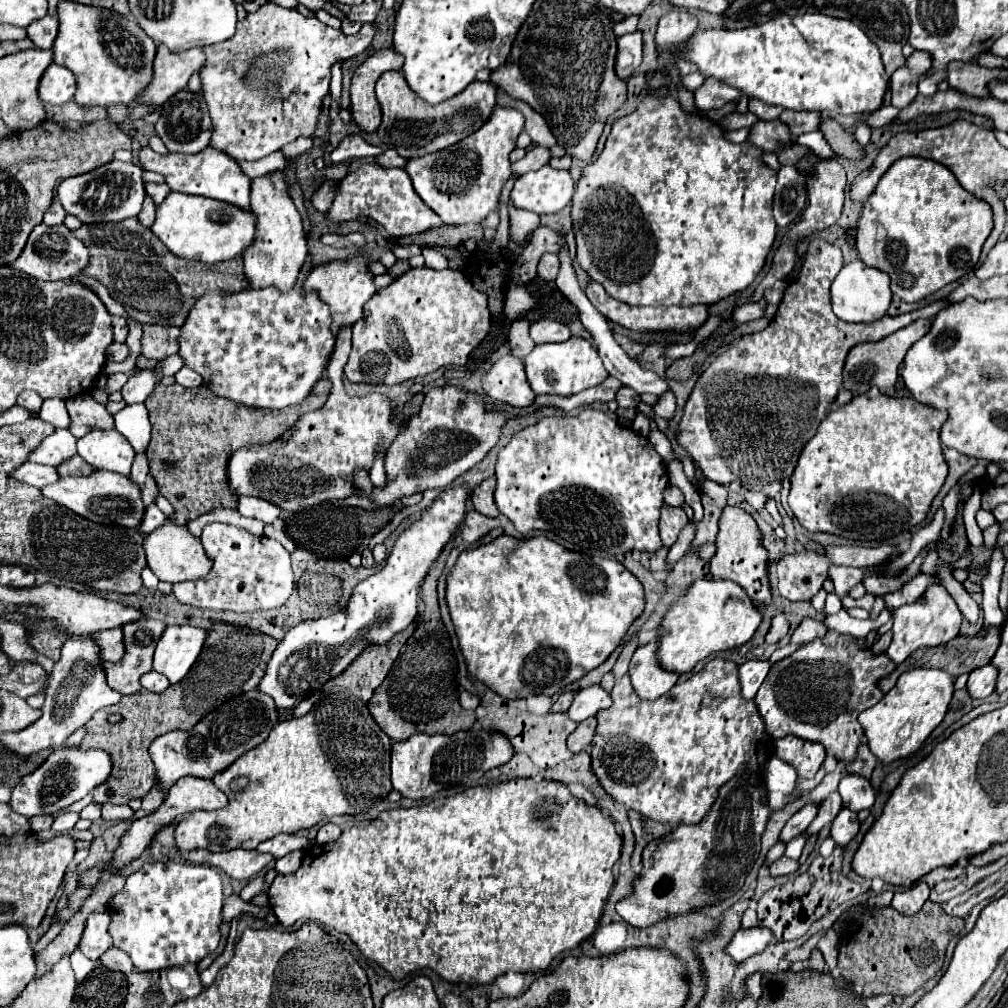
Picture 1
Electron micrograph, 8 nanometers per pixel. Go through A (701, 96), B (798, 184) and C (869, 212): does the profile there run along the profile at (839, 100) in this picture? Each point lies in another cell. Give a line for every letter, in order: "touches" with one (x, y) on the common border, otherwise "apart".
A: touches (725, 83)
B: apart
C: apart

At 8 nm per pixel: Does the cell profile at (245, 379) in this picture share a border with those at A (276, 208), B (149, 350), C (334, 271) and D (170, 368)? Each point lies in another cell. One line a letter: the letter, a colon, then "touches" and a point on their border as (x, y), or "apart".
A: touches (274, 287)
B: touches (177, 341)
C: touches (324, 303)
D: touches (182, 359)

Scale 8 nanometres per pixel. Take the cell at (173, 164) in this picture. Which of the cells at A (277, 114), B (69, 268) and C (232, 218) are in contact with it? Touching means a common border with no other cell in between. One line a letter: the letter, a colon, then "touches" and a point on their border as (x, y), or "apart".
A: touches (223, 153)
B: apart
C: touches (212, 198)

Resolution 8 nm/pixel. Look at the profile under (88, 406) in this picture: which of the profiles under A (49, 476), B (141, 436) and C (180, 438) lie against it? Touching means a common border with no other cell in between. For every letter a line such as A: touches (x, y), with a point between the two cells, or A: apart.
A: apart
B: touches (114, 421)
C: apart

